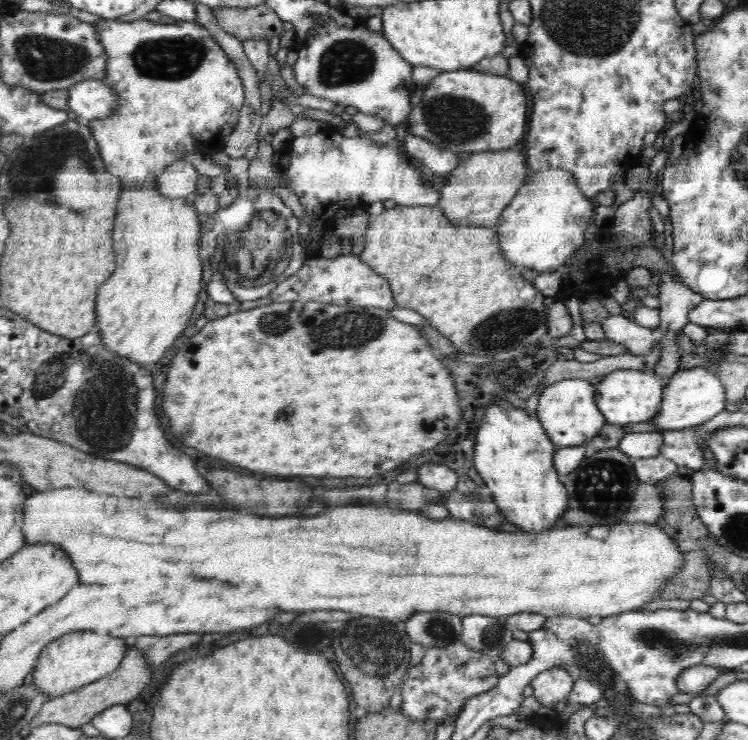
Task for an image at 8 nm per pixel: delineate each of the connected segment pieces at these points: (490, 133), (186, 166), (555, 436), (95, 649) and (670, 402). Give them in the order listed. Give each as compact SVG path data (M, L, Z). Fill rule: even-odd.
M469 69L456 71L440 71L439 75L430 81L422 100L411 110L407 123L409 133L428 141L443 150L459 153L478 153L487 151L502 151L523 145L526 138L526 122L529 121L529 98L520 84L506 76L494 76L491 73L478 73Z
M186 159L176 160L156 177L159 192L166 197L188 196L196 190L198 173Z
M579 377L554 382L552 386L547 386L541 392L537 411L534 414L557 448L582 446L590 442L594 436L598 436L598 432L607 420L600 412L594 396L596 396L594 386L588 380L580 380Z
M89 630L66 632L64 636L52 640L37 660L31 672L32 683L40 693L48 697L48 701L75 692L95 680L104 678L108 673L118 668L130 648L130 642L119 636L100 636L99 633Z
M694 362L690 370L680 369L673 374L664 383L663 400L659 406L659 412L651 423L662 430L680 430L697 426L711 418L714 418L718 412L725 409L727 401L727 392L725 391L723 381L715 373L706 372L704 364Z

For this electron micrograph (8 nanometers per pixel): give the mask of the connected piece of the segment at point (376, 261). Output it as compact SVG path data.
M396 205L394 208L390 208L390 210L384 210L382 214L370 218L366 231L366 244L363 253L360 255L360 260L364 264L371 265L380 276L383 276L389 282L395 299L395 306L410 308L410 310L421 314L426 319L428 325L435 328L442 336L448 338L458 353L471 354L472 356L489 356L492 358L496 353L501 351L514 350L516 352L516 350L524 350L523 347L532 346L532 344L536 345L546 337L547 316L545 314L547 306L554 302L555 299L544 297L534 287L532 282L520 275L520 271L516 269L516 266L507 261L506 256L502 253L502 249L499 248L499 231L496 227L488 228L484 225L451 224L448 218L444 216L444 210L440 209L440 205L408 207Z

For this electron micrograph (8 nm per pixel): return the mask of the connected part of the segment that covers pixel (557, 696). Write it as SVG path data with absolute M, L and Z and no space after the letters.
M554 667L540 672L530 685L534 689L534 697L542 706L553 707L569 698L574 684L572 676L565 669Z

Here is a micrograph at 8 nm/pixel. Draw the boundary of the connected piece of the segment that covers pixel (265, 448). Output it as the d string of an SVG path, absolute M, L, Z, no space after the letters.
M281 302L266 306L258 306L249 310L238 311L234 314L209 320L197 334L189 338L189 342L178 348L176 356L171 360L171 365L166 374L166 382L161 392L162 414L168 418L170 432L173 440L196 448L212 458L224 460L238 468L274 476L376 476L388 470L398 470L405 462L424 450L430 450L440 444L448 435L454 432L461 419L461 410L458 406L460 397L452 382L451 372L446 364L430 354L426 336L422 328L412 324L398 322L388 316L384 308L338 306L334 304L310 302Z

